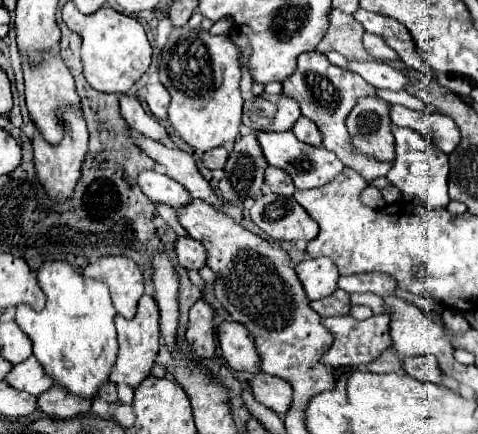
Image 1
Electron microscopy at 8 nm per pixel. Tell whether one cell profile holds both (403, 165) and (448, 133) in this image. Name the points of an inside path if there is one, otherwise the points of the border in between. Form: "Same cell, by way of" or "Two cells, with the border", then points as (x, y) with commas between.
Two cells, with the border (393, 125), (418, 132), (429, 143), (436, 146), (439, 151), (448, 155)

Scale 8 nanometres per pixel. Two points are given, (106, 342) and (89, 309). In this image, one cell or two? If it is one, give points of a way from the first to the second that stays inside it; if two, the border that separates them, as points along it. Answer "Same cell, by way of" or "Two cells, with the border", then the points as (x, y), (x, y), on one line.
Same cell, by way of (95, 327)

